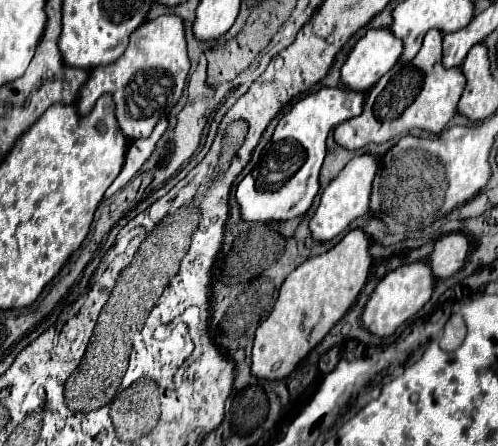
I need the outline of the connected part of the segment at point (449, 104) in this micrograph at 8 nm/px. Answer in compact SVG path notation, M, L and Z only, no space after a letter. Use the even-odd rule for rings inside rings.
M431 31L425 35L423 45L413 61L397 61L369 91L363 113L343 121L335 129L335 141L345 149L361 149L369 143L385 143L411 129L425 129L431 133L443 131L449 119L457 113L457 103L463 93L465 77L459 67L445 69L441 65L441 39L443 33Z

